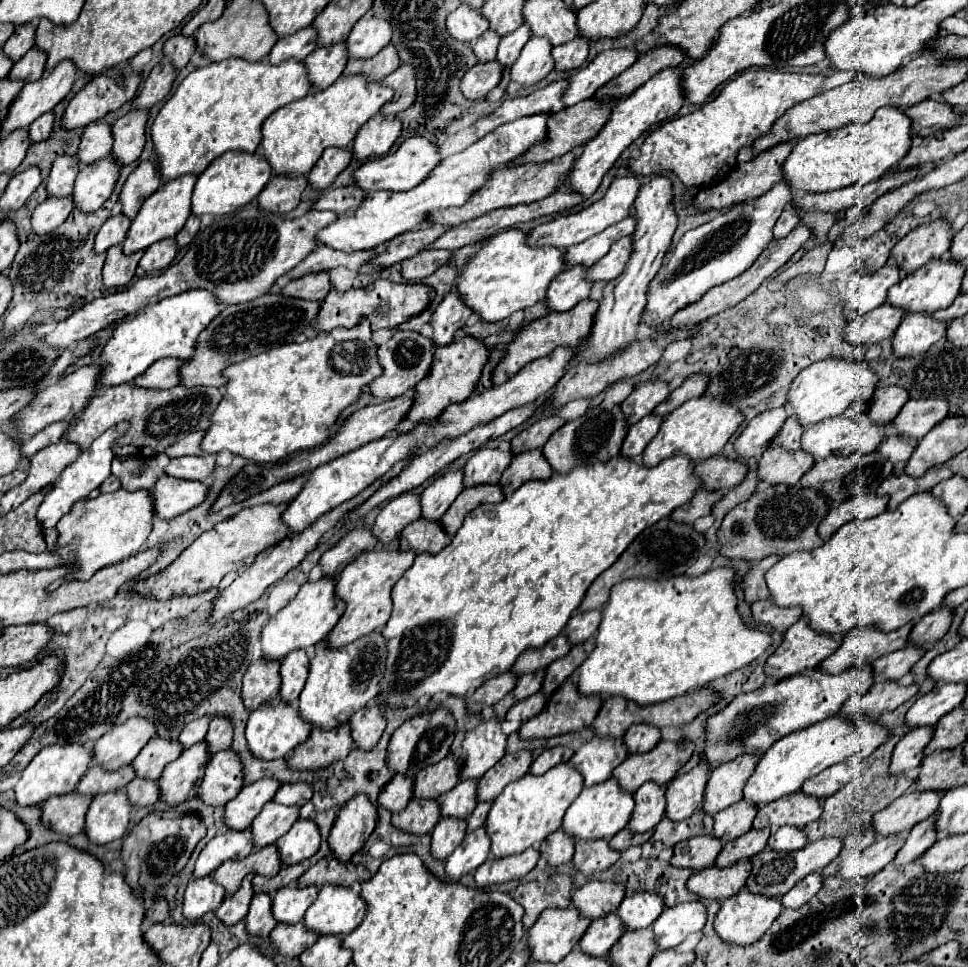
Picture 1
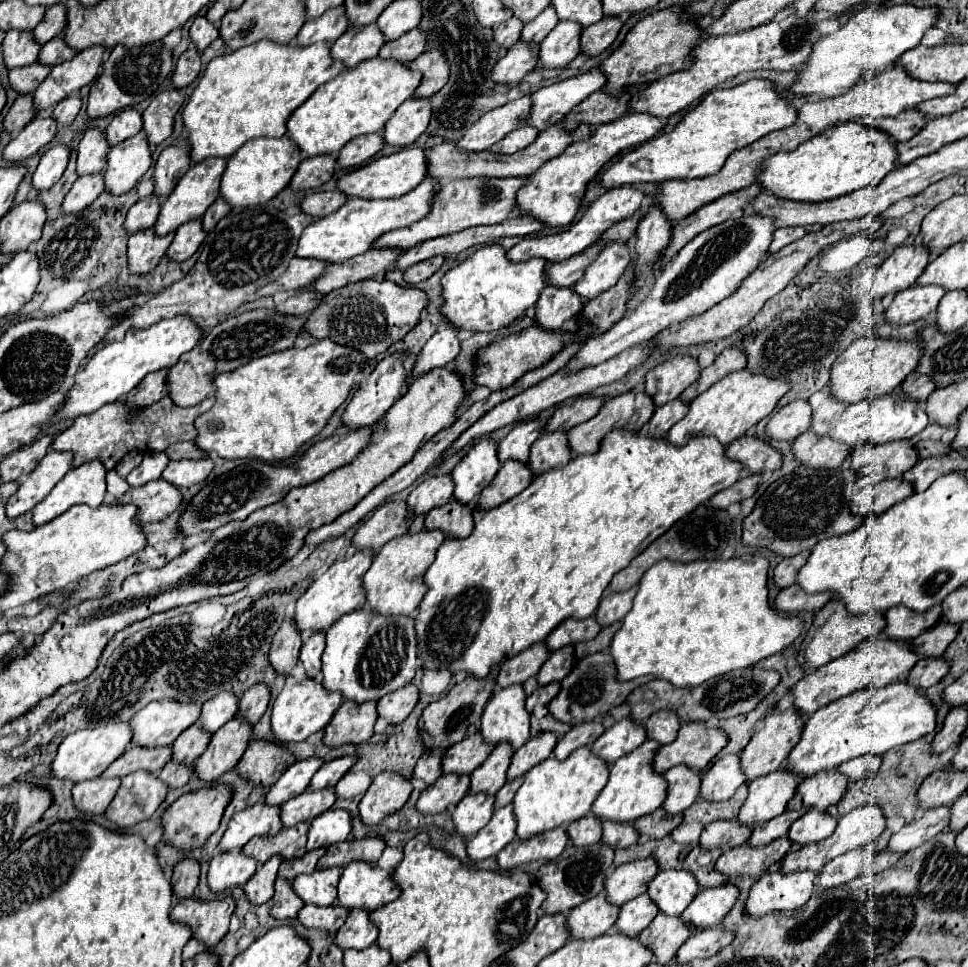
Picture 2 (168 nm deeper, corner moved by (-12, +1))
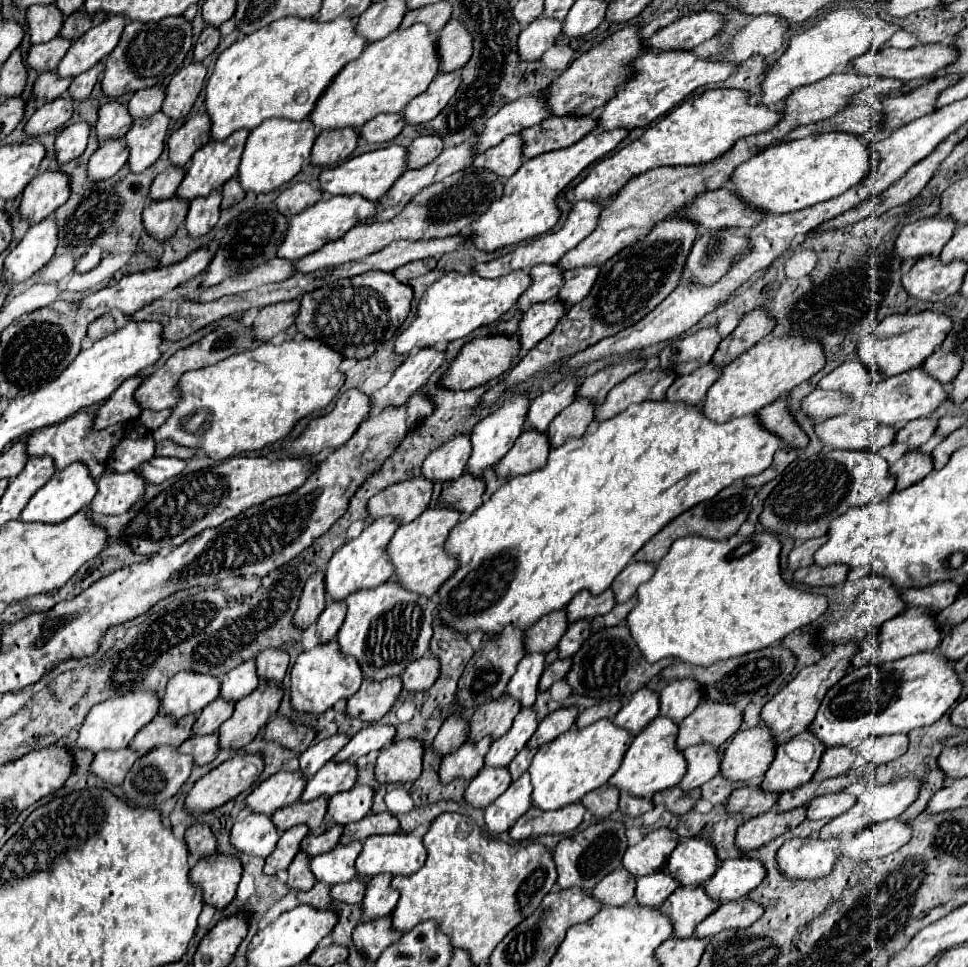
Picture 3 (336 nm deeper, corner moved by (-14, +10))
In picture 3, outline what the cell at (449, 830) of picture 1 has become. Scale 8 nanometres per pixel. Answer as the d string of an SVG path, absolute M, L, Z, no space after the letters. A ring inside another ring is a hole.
M483 767L477 777L469 783L465 799L473 807L485 809L511 785L511 773L507 767Z

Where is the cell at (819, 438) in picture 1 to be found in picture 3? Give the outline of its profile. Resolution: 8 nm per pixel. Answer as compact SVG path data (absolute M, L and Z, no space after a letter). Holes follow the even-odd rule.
M913 367L901 375L887 377L879 383L873 385L871 395L867 395L861 403L857 413L863 417L873 417L873 421L883 423L883 425L893 425L893 427L903 427L907 421L919 419L919 417L929 417L943 401L947 399L947 393L943 385L927 375L923 367Z

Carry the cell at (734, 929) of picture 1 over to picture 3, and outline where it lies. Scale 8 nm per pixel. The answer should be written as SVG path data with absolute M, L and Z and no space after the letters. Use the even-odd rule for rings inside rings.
M809 835L809 837L793 837L789 841L785 841L777 853L777 863L779 869L785 877L789 879L819 879L831 873L833 863L839 859L839 837L829 837L827 841L823 841L819 835Z

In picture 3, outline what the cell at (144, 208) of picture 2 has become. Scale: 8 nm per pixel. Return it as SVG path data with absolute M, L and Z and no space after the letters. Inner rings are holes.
M169 165L165 171L161 171L153 185L151 185L151 193L149 197L151 199L171 199L175 195L175 189L179 187L179 183L183 181L185 177L185 167L183 169L175 169L173 165Z

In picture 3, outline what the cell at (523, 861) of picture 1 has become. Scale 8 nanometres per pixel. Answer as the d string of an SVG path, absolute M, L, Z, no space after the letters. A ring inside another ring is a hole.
M581 803L567 805L567 809L555 809L555 813L539 813L539 809L529 809L523 817L517 819L511 829L515 841L527 837L539 837L543 833L567 833L573 831L583 821L585 809Z

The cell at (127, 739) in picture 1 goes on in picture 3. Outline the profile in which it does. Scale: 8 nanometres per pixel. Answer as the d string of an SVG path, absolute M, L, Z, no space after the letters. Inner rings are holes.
M179 671L165 687L161 697L161 711L181 719L189 713L201 713L205 705L215 701L221 691L221 679L195 673Z

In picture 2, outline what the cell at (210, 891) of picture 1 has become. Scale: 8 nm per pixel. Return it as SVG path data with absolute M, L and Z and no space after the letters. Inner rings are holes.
M231 850L231 852L215 852L209 872L207 872L207 884L211 892L219 894L235 886L245 886L247 880L255 874L257 862L253 858L247 858L241 854L241 850Z

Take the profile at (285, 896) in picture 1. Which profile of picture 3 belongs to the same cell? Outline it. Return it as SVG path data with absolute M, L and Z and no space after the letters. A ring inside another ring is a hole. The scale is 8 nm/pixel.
M351 841L351 845L337 845L327 853L321 853L311 859L311 871L317 881L337 885L357 877L355 859L361 853L361 843Z

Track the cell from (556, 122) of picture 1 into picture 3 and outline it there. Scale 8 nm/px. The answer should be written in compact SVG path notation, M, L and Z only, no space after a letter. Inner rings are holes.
M415 137L407 147L407 169L419 169L433 161L443 151L443 141L439 137Z

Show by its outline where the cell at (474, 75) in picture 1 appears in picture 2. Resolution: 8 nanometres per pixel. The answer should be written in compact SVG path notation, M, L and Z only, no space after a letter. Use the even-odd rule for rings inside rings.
M517 42L507 50L503 58L497 60L497 66L493 66L491 76L493 82L501 84L519 84L525 74L529 74L537 64L539 46Z

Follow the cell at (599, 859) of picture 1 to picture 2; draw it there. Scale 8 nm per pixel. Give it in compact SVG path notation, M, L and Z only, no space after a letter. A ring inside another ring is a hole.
M605 820L603 822L603 836L601 842L609 848L629 848L637 844L639 834L633 830L633 824L615 824Z

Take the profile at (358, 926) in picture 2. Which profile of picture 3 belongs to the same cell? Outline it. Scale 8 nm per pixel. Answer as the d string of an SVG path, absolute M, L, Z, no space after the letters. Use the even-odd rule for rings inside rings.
M387 873L367 881L367 893L363 899L363 921L385 917L395 909L399 891L391 889L391 879L391 873Z

